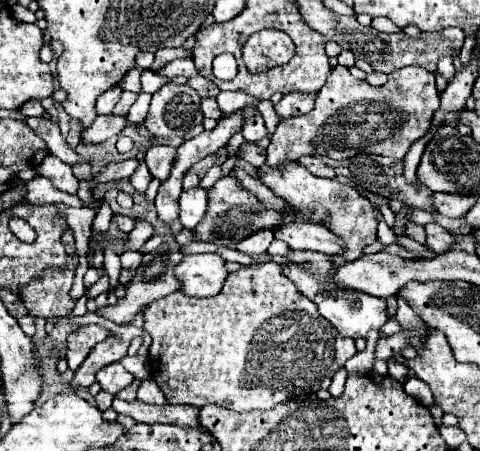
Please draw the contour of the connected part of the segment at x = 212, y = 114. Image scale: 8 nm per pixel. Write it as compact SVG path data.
M202 99L202 103L200 103L200 109L202 109L204 117L216 119L216 121L220 121L220 119L222 119L222 111L218 109L218 103L216 103L216 99Z

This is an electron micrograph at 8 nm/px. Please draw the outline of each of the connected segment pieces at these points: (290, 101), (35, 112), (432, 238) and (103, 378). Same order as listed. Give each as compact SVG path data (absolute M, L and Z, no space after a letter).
M290 93L290 95L284 95L280 103L276 103L276 113L280 115L280 119L286 119L286 117L294 117L294 115L304 115L308 111L314 109L314 99L316 99L316 93Z
M30 100L21 107L20 112L26 117L40 117L45 110L39 100Z
M428 223L426 233L428 233L428 247L436 253L446 253L454 245L454 237L438 223Z
M112 363L104 369L100 369L96 375L96 381L102 385L102 389L112 393L112 395L116 395L124 387L128 387L132 383L132 379L134 377L122 367L122 363Z

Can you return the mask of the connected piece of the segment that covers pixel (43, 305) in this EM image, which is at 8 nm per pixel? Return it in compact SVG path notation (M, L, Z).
M66 229L62 235L62 243L72 253L70 265L66 271L46 271L40 279L32 279L28 287L20 289L20 299L24 301L28 313L32 317L66 317L74 309L76 301L70 297L70 287L74 279L74 269L78 265L78 257L74 253L74 237L72 231Z

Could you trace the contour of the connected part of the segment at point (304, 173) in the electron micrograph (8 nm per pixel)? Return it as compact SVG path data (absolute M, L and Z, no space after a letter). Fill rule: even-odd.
M296 161L282 163L280 167L270 167L270 165L264 163L258 169L258 177L266 187L270 187L288 205L294 205L294 207L316 207L316 203L324 203L324 207L328 207L328 223L326 223L326 227L346 243L344 259L348 259L348 261L358 259L362 255L362 249L366 245L370 245L372 241L376 241L378 215L376 215L372 203L366 197L362 197L354 187L344 185L338 179L314 177L308 169L304 169Z

